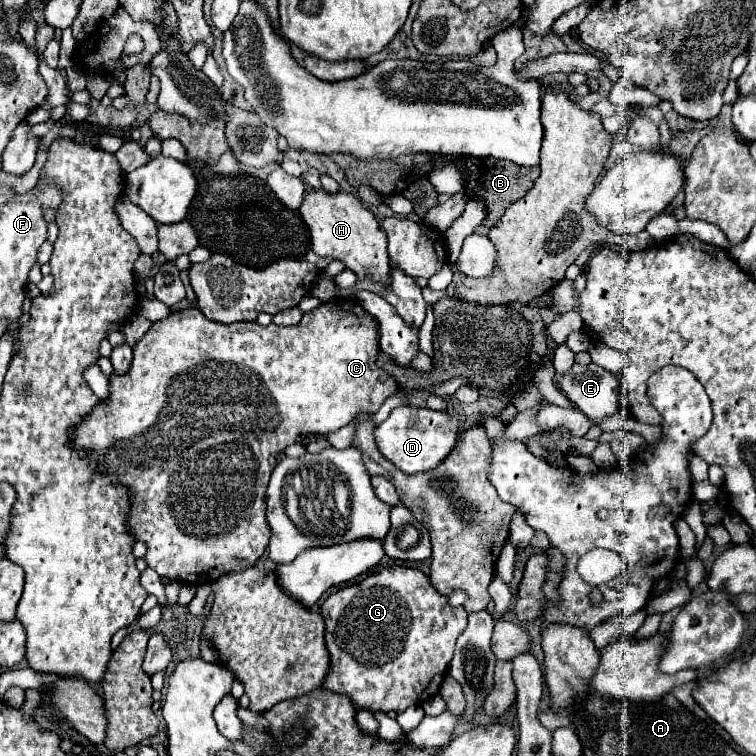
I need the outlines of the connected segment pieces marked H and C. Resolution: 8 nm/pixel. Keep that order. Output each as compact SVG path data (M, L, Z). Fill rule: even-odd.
M307 189L299 213L311 231L311 247L317 255L345 261L347 269L355 271L359 279L371 277L375 281L387 281L387 237L381 231L375 215L367 207L363 207L359 197L345 191L327 193L325 189Z
M335 299L335 301L329 301L329 303L321 303L317 309L309 311L309 313L303 313L303 317L301 317L301 321L299 321L297 325L289 325L289 327L273 325L273 323L267 325L267 327L261 327L261 325L255 323L255 321L253 321L253 323L231 323L231 325L213 323L213 321L205 319L203 313L201 313L197 307L187 307L187 309L177 311L177 313L173 313L173 315L161 319L161 321L155 321L155 323L151 325L151 329L145 333L145 337L135 345L131 369L129 369L125 375L111 375L111 377L109 377L109 379L111 379L109 399L107 399L107 401L101 401L101 403L93 409L93 413L91 413L81 425L77 425L77 429L75 429L75 449L83 451L83 453L93 453L93 455L101 461L103 473L109 473L109 475L117 477L121 483L125 483L125 485L131 487L129 527L131 527L131 533L135 535L137 541L147 543L147 555L145 555L147 567L155 569L163 579L173 579L173 577L177 577L177 579L181 579L183 583L189 583L189 585L197 585L197 583L205 583L205 581L215 581L215 579L219 579L219 577L225 575L225 573L245 571L245 569L253 567L255 561L263 555L267 543L269 543L271 527L269 527L269 523L267 523L267 519L265 519L265 507L267 507L267 505L265 505L265 491L267 491L269 477L271 477L271 473L273 473L273 469L275 469L275 465L277 465L277 455L283 453L287 445L293 445L295 439L297 439L297 435L303 435L303 433L321 433L321 435L327 435L327 433L333 433L333 431L345 427L347 423L351 423L359 413L375 413L375 411L381 407L381 403L383 403L389 395L393 395L393 393L397 391L397 381L395 381L395 377L391 377L389 373L385 373L383 369L377 367L377 355L379 355L379 331L377 331L377 321L361 307L361 303L359 303L357 299Z

